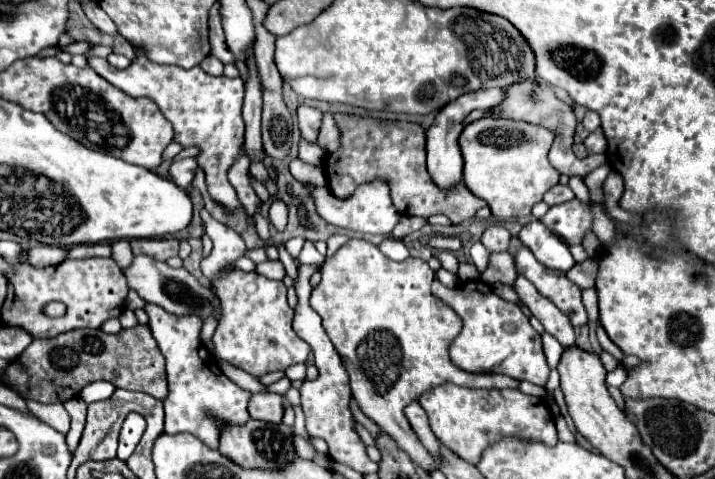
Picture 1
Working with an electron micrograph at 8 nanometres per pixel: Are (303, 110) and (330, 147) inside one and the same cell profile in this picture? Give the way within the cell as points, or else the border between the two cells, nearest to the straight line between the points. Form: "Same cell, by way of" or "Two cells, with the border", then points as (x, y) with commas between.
Two cells, with the border (317, 143), (320, 134), (320, 129), (322, 126), (323, 112)

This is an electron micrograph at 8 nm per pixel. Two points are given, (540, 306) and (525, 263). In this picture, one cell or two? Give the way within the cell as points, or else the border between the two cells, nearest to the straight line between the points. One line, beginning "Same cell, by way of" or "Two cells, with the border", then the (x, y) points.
Two cells, with the border (520, 275), (529, 279), (544, 297), (552, 301), (564, 315), (567, 315), (574, 328)

